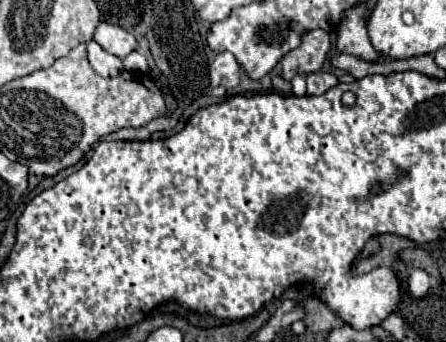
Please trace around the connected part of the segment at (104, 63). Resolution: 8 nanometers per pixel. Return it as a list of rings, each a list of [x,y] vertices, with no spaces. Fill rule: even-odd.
[[[89,40],[89,42],[87,42],[87,58],[89,58],[91,68],[93,68],[97,74],[105,76],[105,78],[117,76],[117,72],[123,70],[121,58],[117,58],[117,56],[113,56],[113,54],[105,52],[95,40]]]

